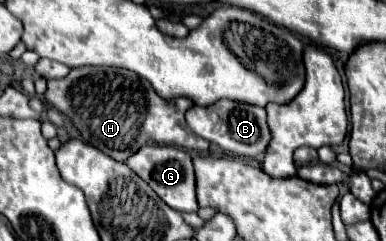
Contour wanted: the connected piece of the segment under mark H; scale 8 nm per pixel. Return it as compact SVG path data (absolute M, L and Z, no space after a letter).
M100 66L72 68L66 78L48 82L44 100L70 118L84 142L96 146L118 162L126 162L148 142L178 146L188 152L208 152L208 142L190 132L184 120L184 114L192 106L192 100L164 100L156 96L150 82L130 70Z

